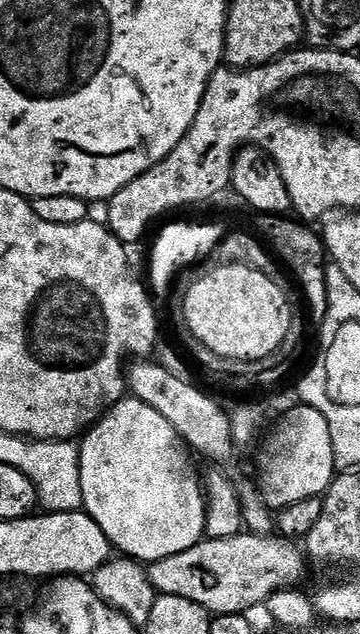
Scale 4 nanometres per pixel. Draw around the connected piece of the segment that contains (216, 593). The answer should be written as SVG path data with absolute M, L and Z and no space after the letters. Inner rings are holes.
M243 533L227 539L203 538L201 543L192 549L184 549L184 553L176 553L172 557L161 560L157 564L158 576L152 582L163 595L188 597L188 601L196 601L204 610L215 615L240 615L253 612L253 607L261 608L272 593L297 588L297 583L306 575L307 556L297 542L269 535L252 535Z

